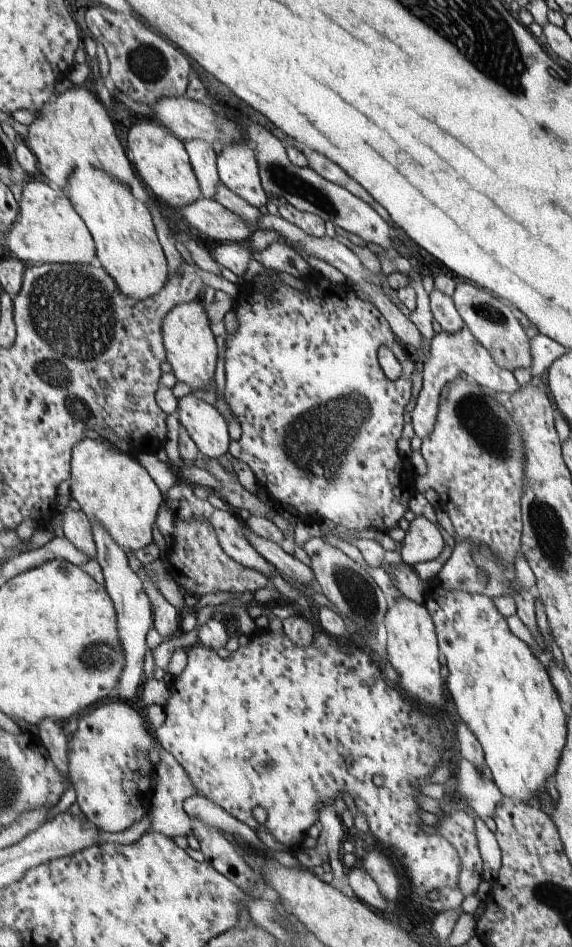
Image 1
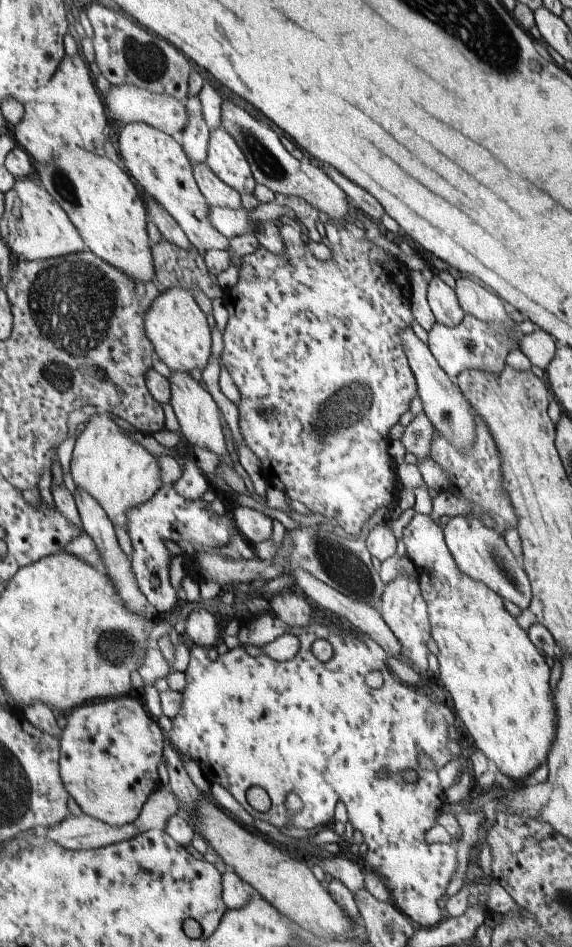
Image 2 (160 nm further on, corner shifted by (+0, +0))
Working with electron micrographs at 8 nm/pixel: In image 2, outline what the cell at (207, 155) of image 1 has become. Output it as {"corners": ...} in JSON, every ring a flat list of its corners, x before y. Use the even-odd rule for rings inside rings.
{"corners":[[199,95,188,96,185,107,187,110,187,121,179,141,190,162,205,163,209,134,211,132,203,115]]}

